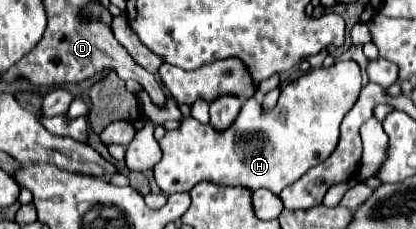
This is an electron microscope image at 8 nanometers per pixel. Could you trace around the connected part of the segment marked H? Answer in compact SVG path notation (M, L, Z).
M334 62L330 68L316 68L302 74L298 80L288 82L282 88L280 100L272 110L262 110L262 104L254 104L254 98L246 100L236 122L228 130L214 130L210 124L200 124L194 118L184 118L180 128L168 130L160 140L162 160L154 166L156 184L164 194L190 192L198 182L210 180L214 184L242 186L248 190L268 188L280 194L288 184L302 178L310 168L324 162L338 144L338 130L342 118L352 110L362 88L362 74L356 62Z

